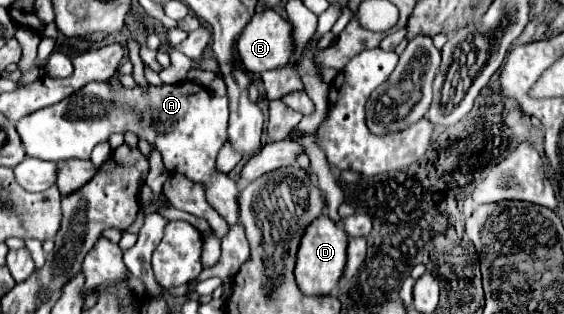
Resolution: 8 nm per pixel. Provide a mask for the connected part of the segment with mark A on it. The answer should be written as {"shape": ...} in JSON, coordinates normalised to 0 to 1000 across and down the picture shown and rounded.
{"shape":[[[163,258],[163,271],[149,271],[142,296],[121,309],[121,322],[106,322],[106,334],[92,334],[92,347],[71,347],[71,360],[57,360],[57,373],[43,373],[28,392],[28,411],[39,436],[43,475],[50,500],[78,506],[78,513],[117,513],[117,506],[160,506],[163,475],[174,455],[188,455],[199,424],[241,424],[245,443],[259,443],[277,481],[284,481],[294,545],[323,551],[337,576],[362,589],[365,640],[376,666],[383,666],[401,710],[422,710],[422,589],[401,551],[383,538],[383,494],[397,449],[404,443],[404,309],[383,309],[358,271],[344,258],[326,258],[316,271],[287,264],[284,277],[266,271],[255,283],[245,264],[238,277],[213,271],[209,283],[195,277],[195,258]]]}

